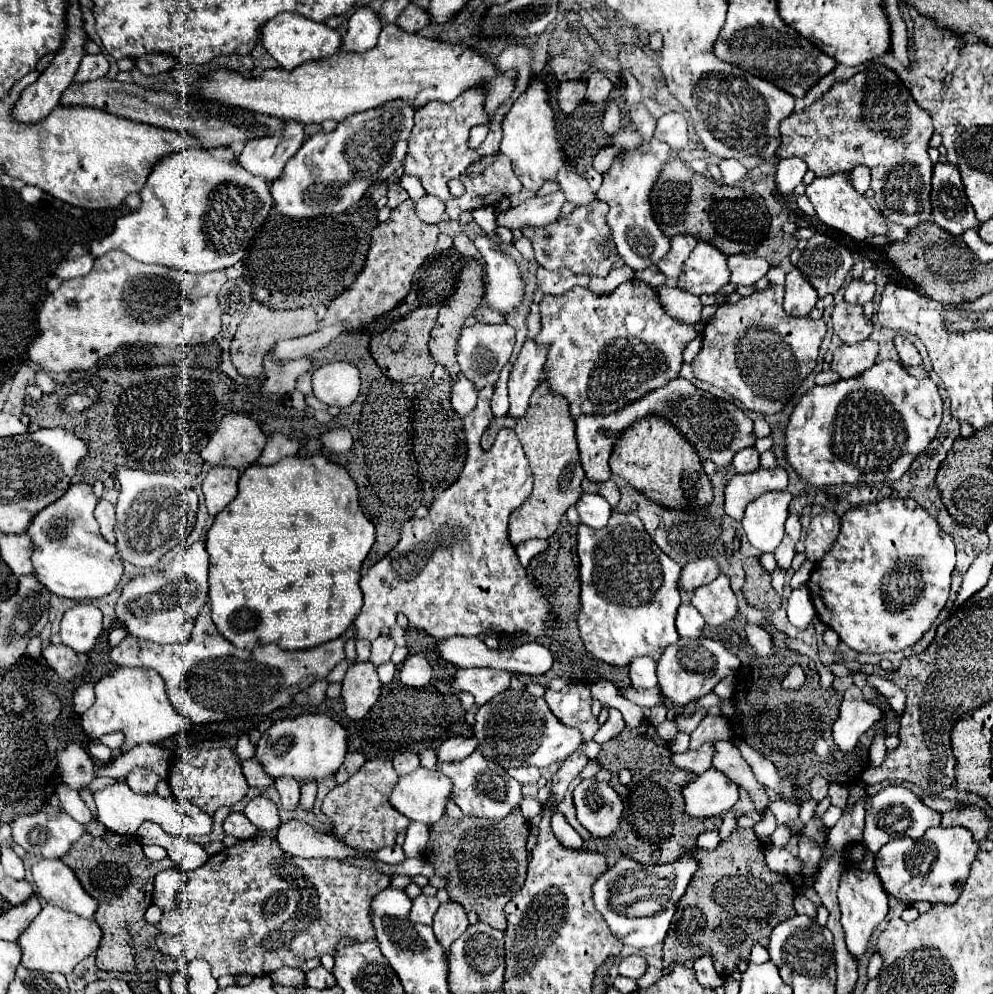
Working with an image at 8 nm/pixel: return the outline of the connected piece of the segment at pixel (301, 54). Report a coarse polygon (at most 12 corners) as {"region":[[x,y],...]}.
{"region":[[297,13],[263,27],[263,47],[283,69],[335,55],[335,29]]}

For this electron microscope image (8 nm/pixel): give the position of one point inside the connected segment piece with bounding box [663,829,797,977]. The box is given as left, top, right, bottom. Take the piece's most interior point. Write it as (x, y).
(734, 899)

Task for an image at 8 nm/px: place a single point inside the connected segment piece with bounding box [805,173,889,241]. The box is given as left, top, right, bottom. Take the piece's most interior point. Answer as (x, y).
(837, 204)

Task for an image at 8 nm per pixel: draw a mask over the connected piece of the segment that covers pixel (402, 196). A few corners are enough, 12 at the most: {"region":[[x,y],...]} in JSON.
{"region":[[399,183],[389,185],[387,207],[395,209],[407,199]]}

